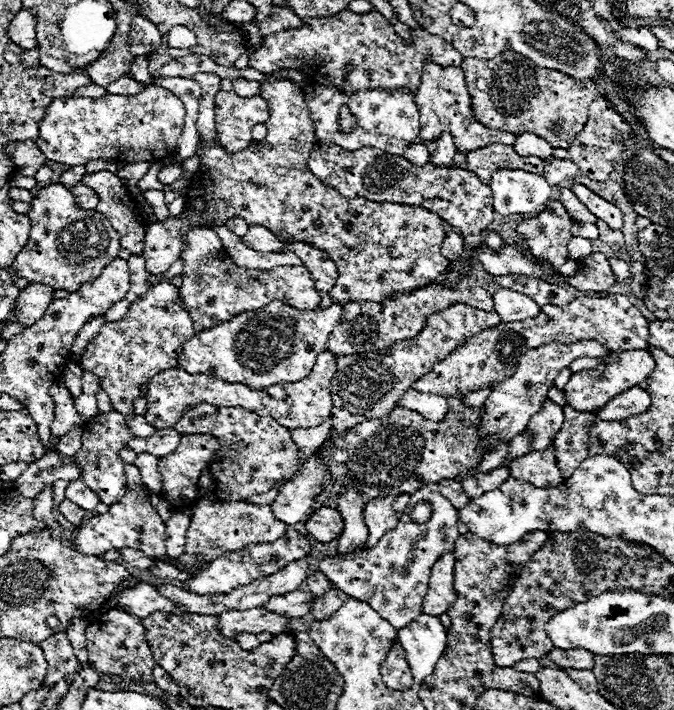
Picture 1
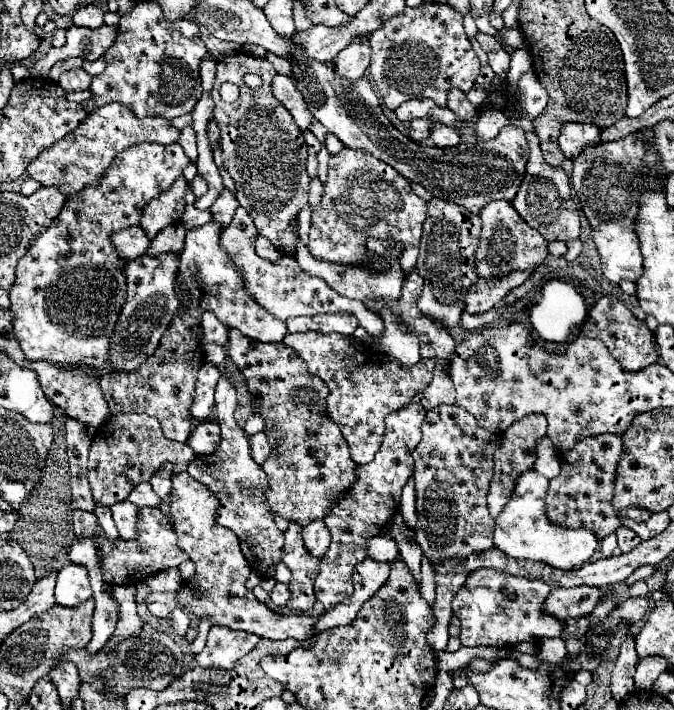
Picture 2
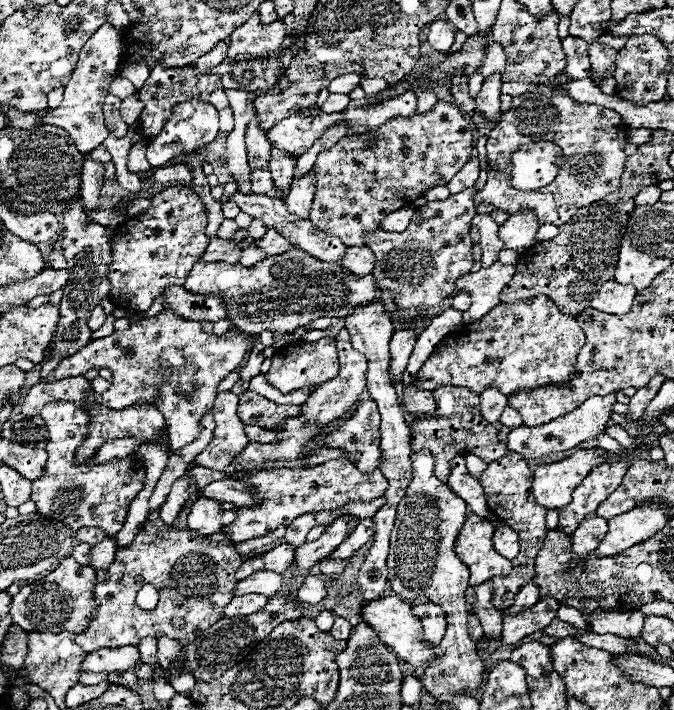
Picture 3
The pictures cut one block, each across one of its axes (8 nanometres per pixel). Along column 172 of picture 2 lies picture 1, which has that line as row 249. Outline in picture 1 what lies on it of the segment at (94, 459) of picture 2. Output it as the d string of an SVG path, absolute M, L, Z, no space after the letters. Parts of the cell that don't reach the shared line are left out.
M448 232L440 250L442 250L442 256L446 256L450 262L458 260L462 256L462 252L464 252L464 240L462 240L462 236L456 234L456 232Z

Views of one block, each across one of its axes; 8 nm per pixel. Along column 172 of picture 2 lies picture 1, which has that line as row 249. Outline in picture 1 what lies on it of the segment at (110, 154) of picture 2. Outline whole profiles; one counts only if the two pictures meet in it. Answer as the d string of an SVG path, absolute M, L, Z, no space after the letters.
M100 170L94 174L86 174L82 184L92 188L100 202L98 212L102 212L114 226L120 236L120 246L126 248L130 254L142 254L144 250L144 232L148 228L146 220L138 214L136 198L120 186L120 178L114 172Z

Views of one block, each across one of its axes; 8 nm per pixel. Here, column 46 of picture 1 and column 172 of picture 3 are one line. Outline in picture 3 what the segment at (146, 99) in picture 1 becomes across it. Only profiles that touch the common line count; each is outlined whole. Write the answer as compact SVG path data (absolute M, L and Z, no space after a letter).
M190 100L190 102L180 102L172 108L172 116L166 120L164 128L160 134L156 134L152 140L148 140L148 150L146 158L150 166L158 168L170 162L176 156L196 152L200 148L206 148L210 142L214 142L218 136L218 110L204 102L204 100Z

